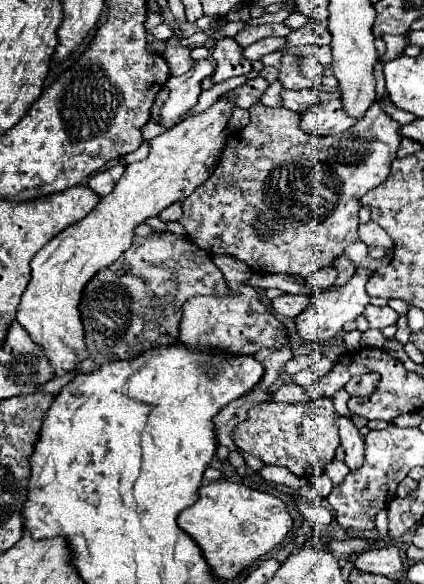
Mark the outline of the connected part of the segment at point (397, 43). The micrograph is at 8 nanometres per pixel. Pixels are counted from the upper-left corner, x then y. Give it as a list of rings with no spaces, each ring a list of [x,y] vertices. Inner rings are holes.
[[[383,35],[383,41],[387,45],[387,53],[381,57],[381,61],[389,61],[393,57],[397,57],[397,53],[401,53],[401,49],[407,45],[407,35],[405,37],[393,37],[393,35]]]

